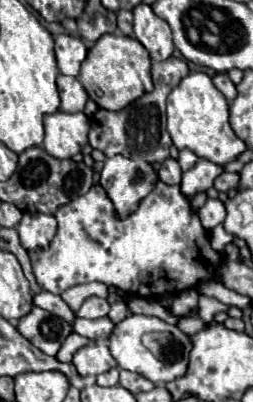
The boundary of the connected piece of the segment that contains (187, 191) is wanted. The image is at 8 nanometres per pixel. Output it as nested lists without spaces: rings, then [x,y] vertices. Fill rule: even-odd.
[[[199,160],[195,168],[183,172],[181,176],[181,192],[191,200],[197,192],[207,192],[207,188],[213,186],[213,180],[221,174],[221,166],[209,162],[209,160]]]

